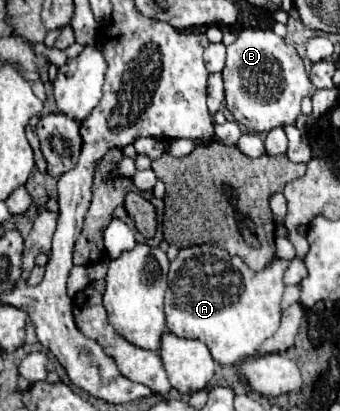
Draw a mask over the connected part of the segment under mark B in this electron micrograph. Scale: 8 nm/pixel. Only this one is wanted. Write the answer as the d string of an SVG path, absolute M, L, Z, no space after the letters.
M246 28L226 48L226 66L222 70L226 108L238 124L254 132L268 132L276 126L288 126L298 120L300 102L312 96L314 84L304 70L304 62L296 48L272 30Z

